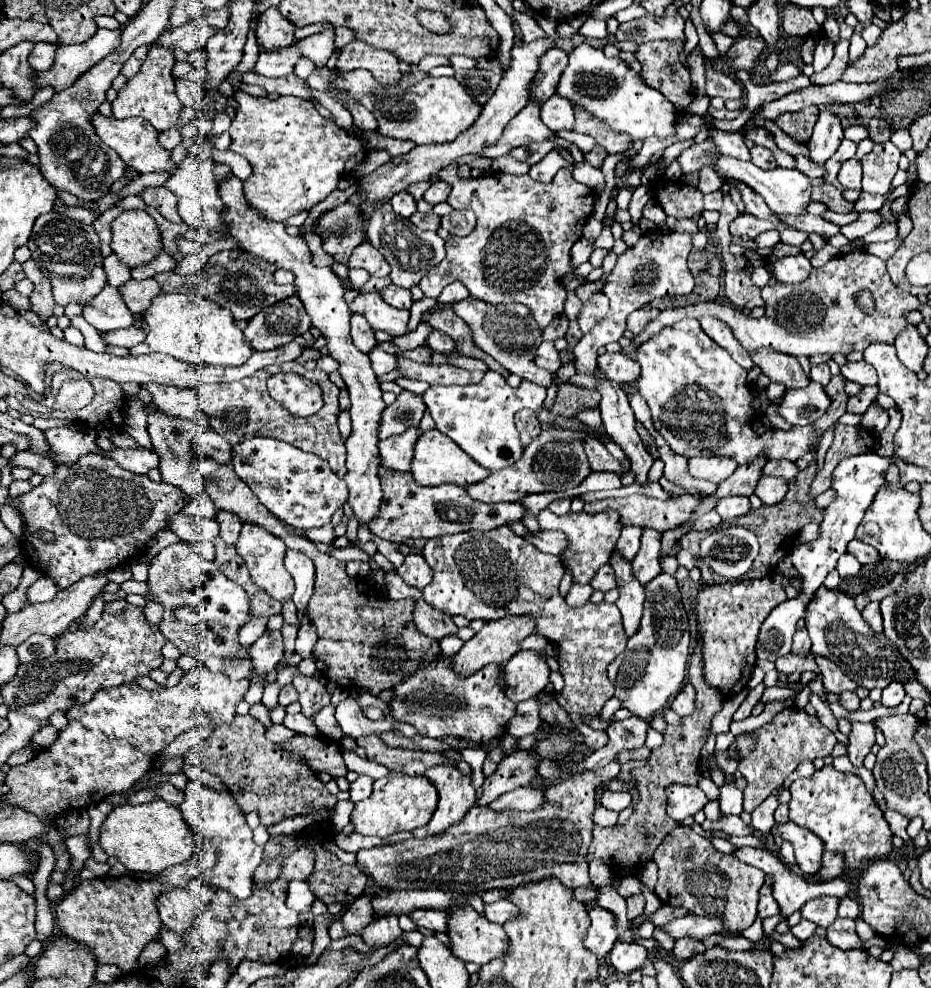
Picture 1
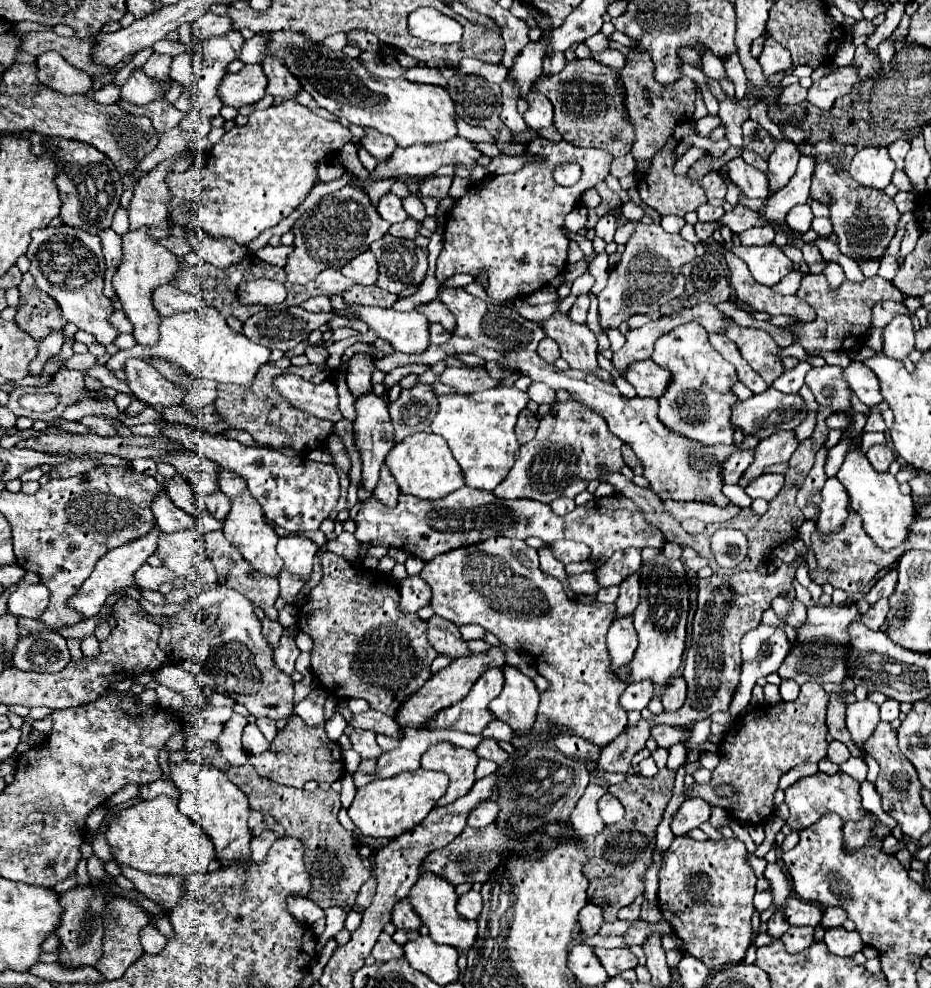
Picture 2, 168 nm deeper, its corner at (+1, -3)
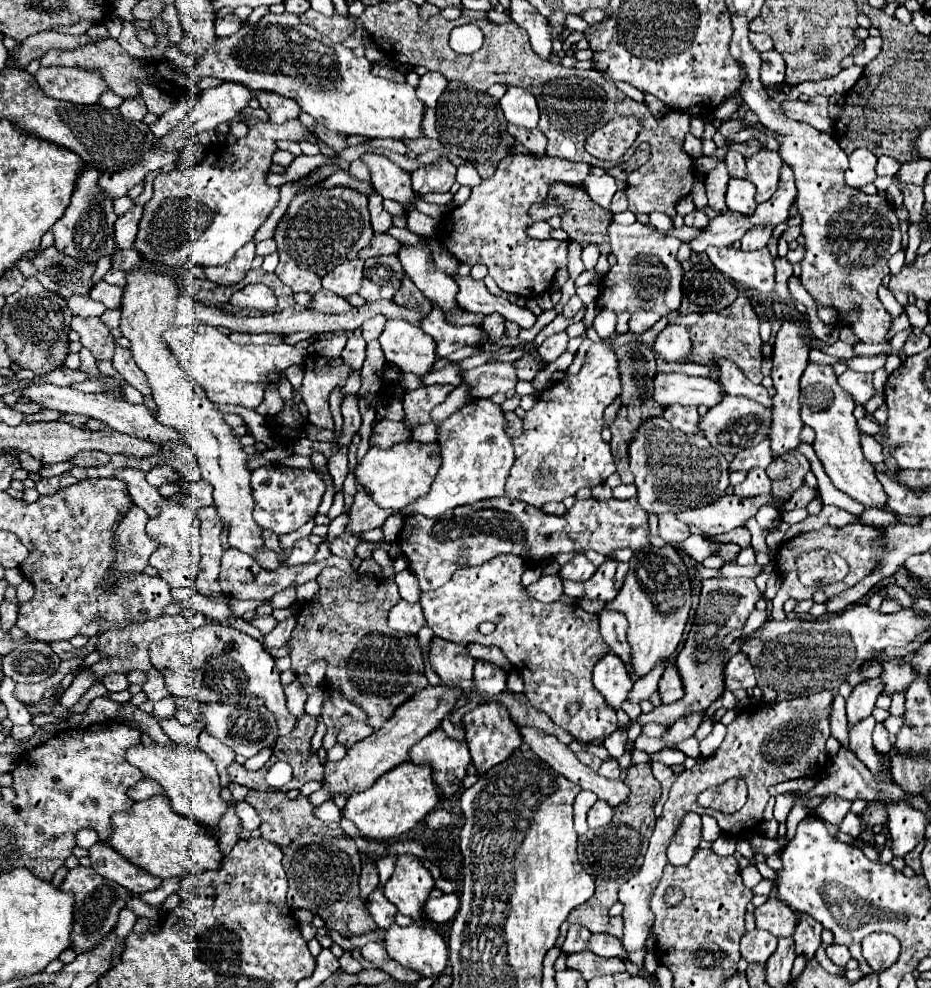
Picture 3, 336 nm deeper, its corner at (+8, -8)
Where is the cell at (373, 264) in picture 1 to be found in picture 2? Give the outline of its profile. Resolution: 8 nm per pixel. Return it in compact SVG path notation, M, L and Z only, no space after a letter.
M366 251L342 267L342 275L354 279L358 285L374 285L378 279L378 263L372 251Z

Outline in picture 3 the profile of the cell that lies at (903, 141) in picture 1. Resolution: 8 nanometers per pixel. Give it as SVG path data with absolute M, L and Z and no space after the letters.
M879 156L879 162L877 162L877 174L879 176L891 176L891 174L897 174L899 170L899 162L891 156Z

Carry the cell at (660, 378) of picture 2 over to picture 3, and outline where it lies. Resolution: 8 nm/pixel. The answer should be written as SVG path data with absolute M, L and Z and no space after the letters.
M657 372L653 378L653 400L657 404L689 404L709 406L719 404L723 388L711 378L695 378L677 372Z

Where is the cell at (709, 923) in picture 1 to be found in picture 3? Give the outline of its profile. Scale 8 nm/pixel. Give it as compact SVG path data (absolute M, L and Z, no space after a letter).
M593 934L589 940L589 950L603 958L611 958L611 956L621 956L625 948L619 938L613 938L609 934Z

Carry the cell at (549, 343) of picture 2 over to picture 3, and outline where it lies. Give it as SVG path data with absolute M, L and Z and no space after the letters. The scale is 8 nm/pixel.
M567 332L553 334L553 336L549 336L549 338L539 346L539 356L541 356L545 362L553 362L553 360L557 360L557 358L567 350L567 342L569 342Z

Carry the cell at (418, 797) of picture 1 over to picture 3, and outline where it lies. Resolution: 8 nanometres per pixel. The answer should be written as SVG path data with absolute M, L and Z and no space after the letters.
M407 760L399 768L393 768L391 772L383 774L371 788L351 794L343 808L343 816L359 828L361 836L381 842L381 840L395 840L401 834L409 832L437 804L439 796L431 780L431 768L415 766Z

